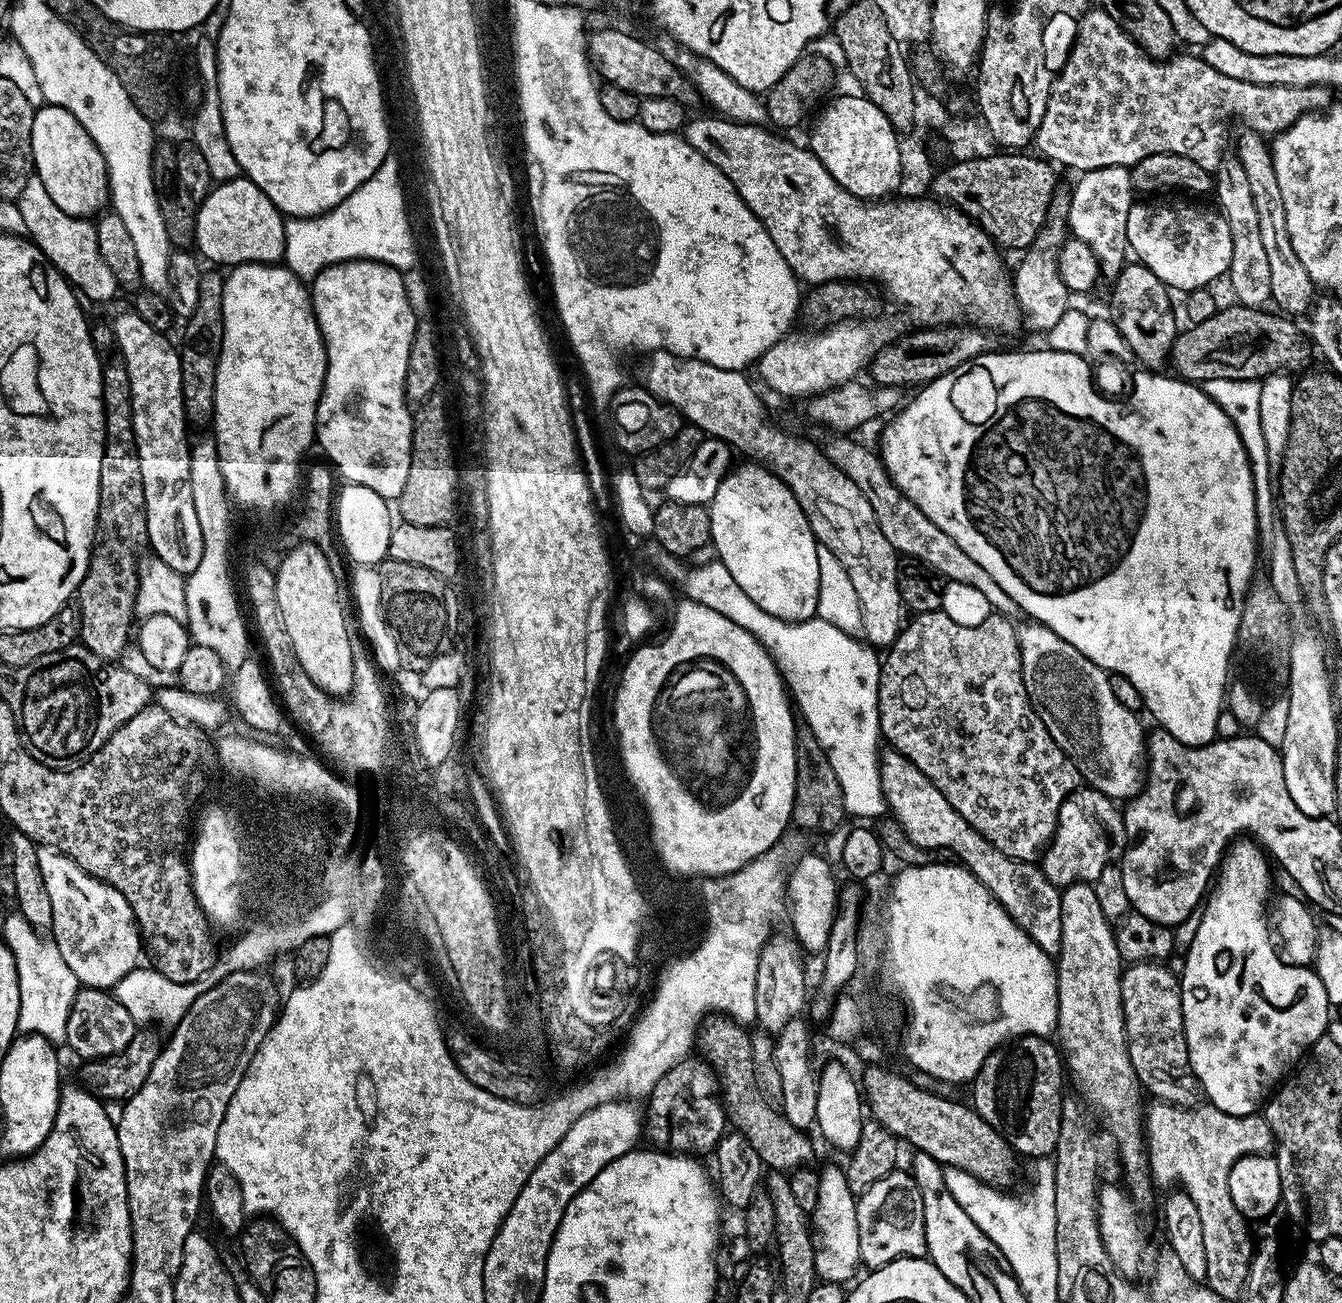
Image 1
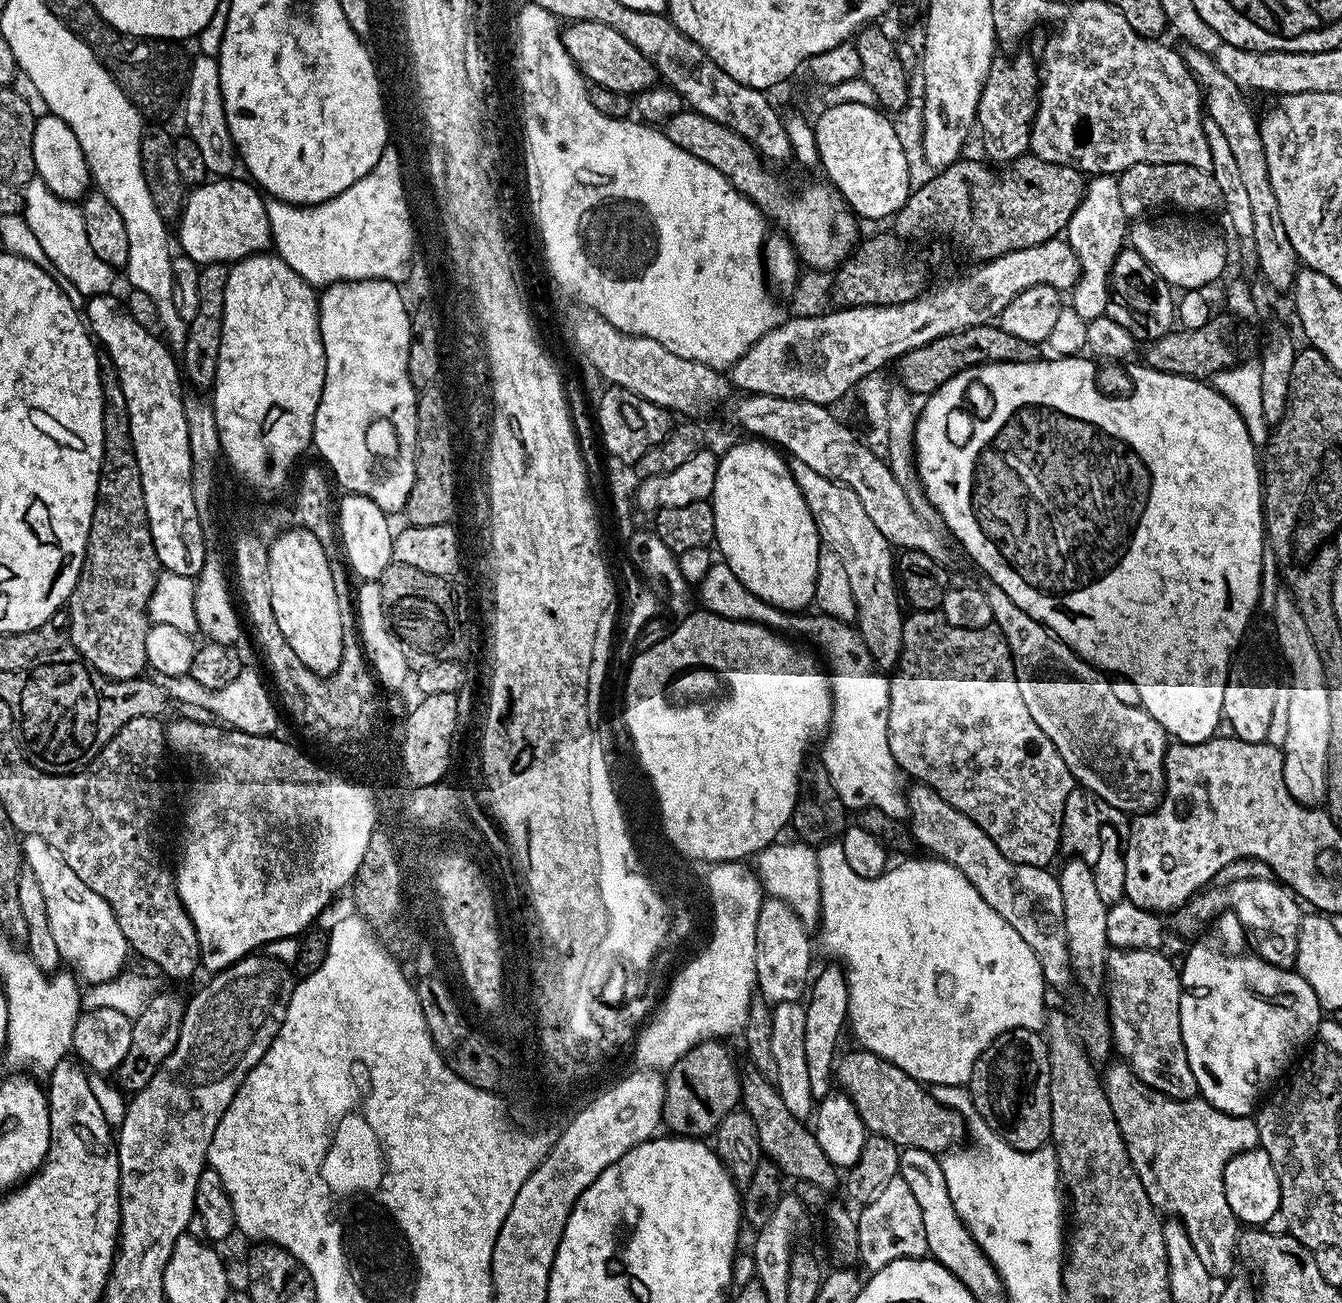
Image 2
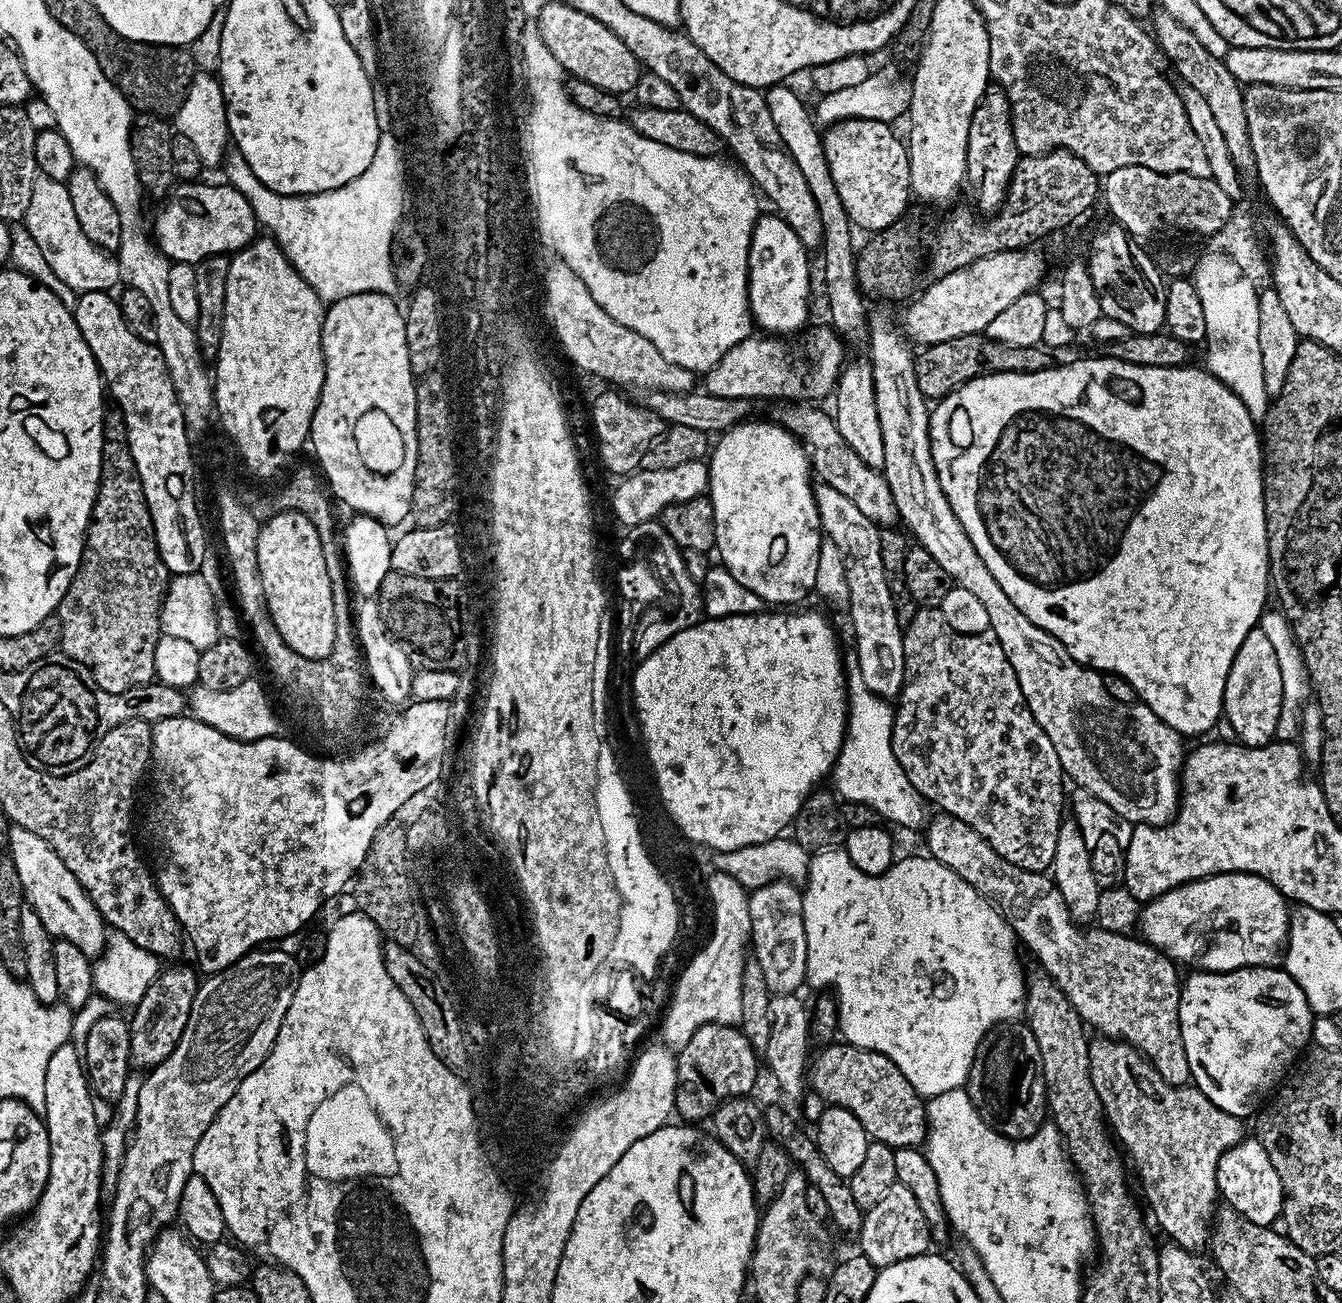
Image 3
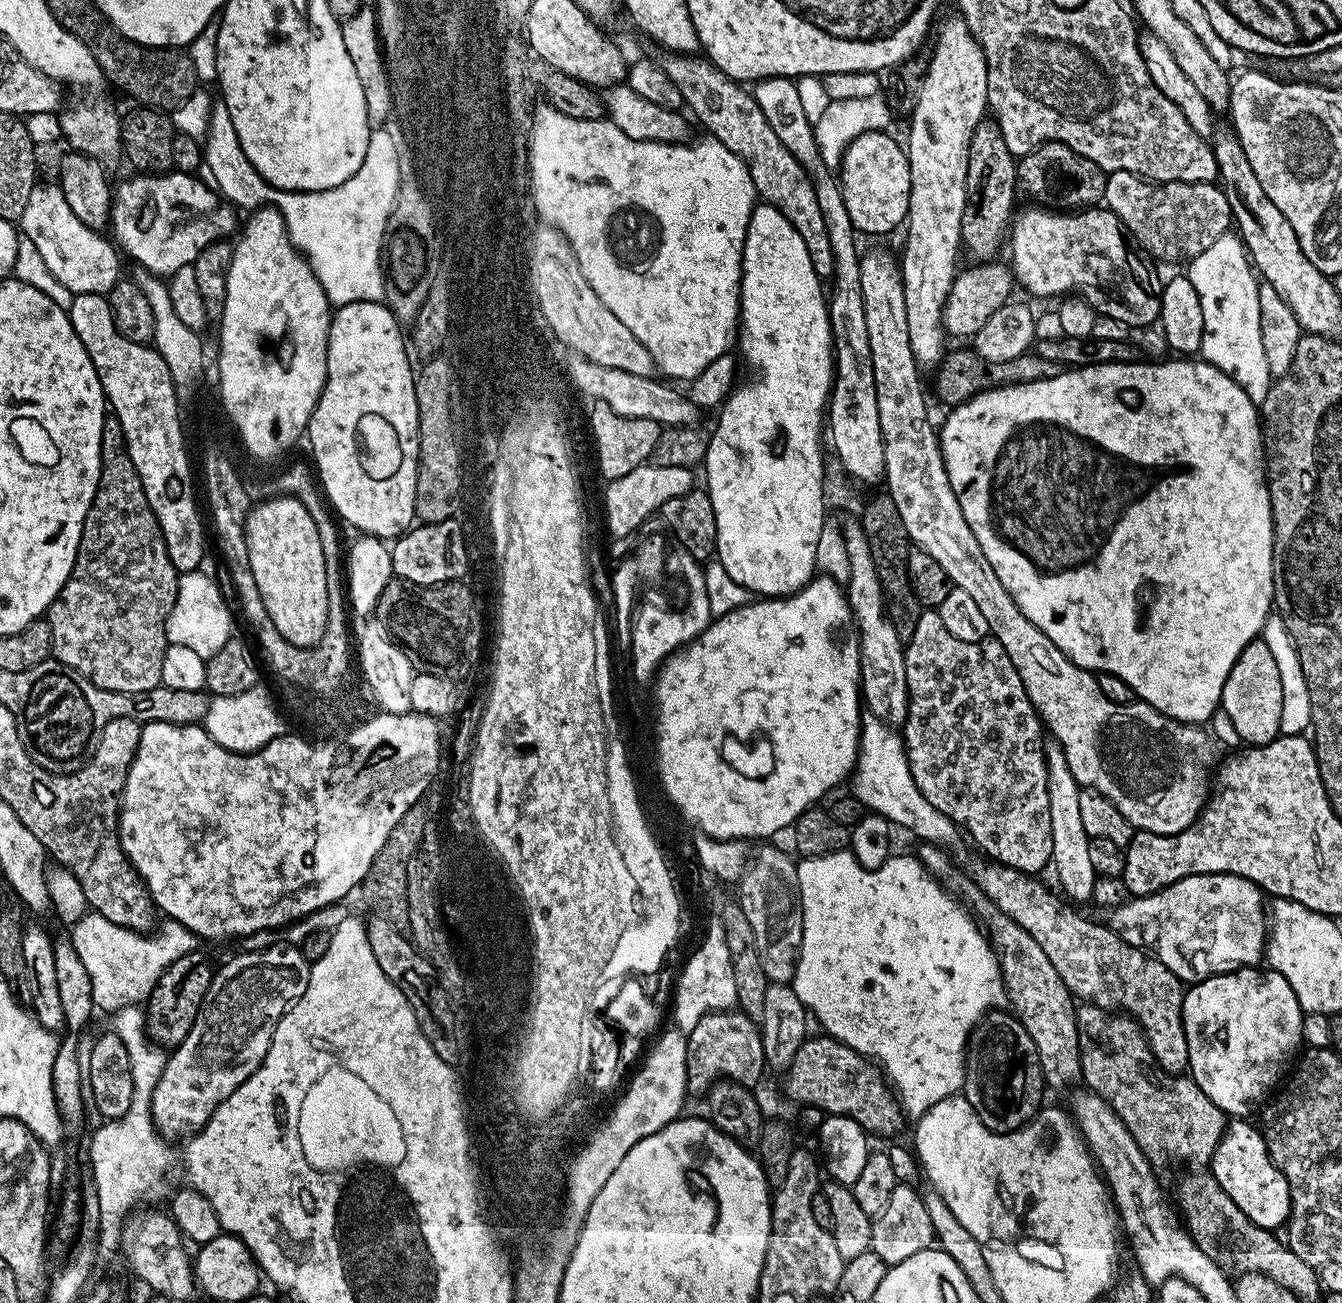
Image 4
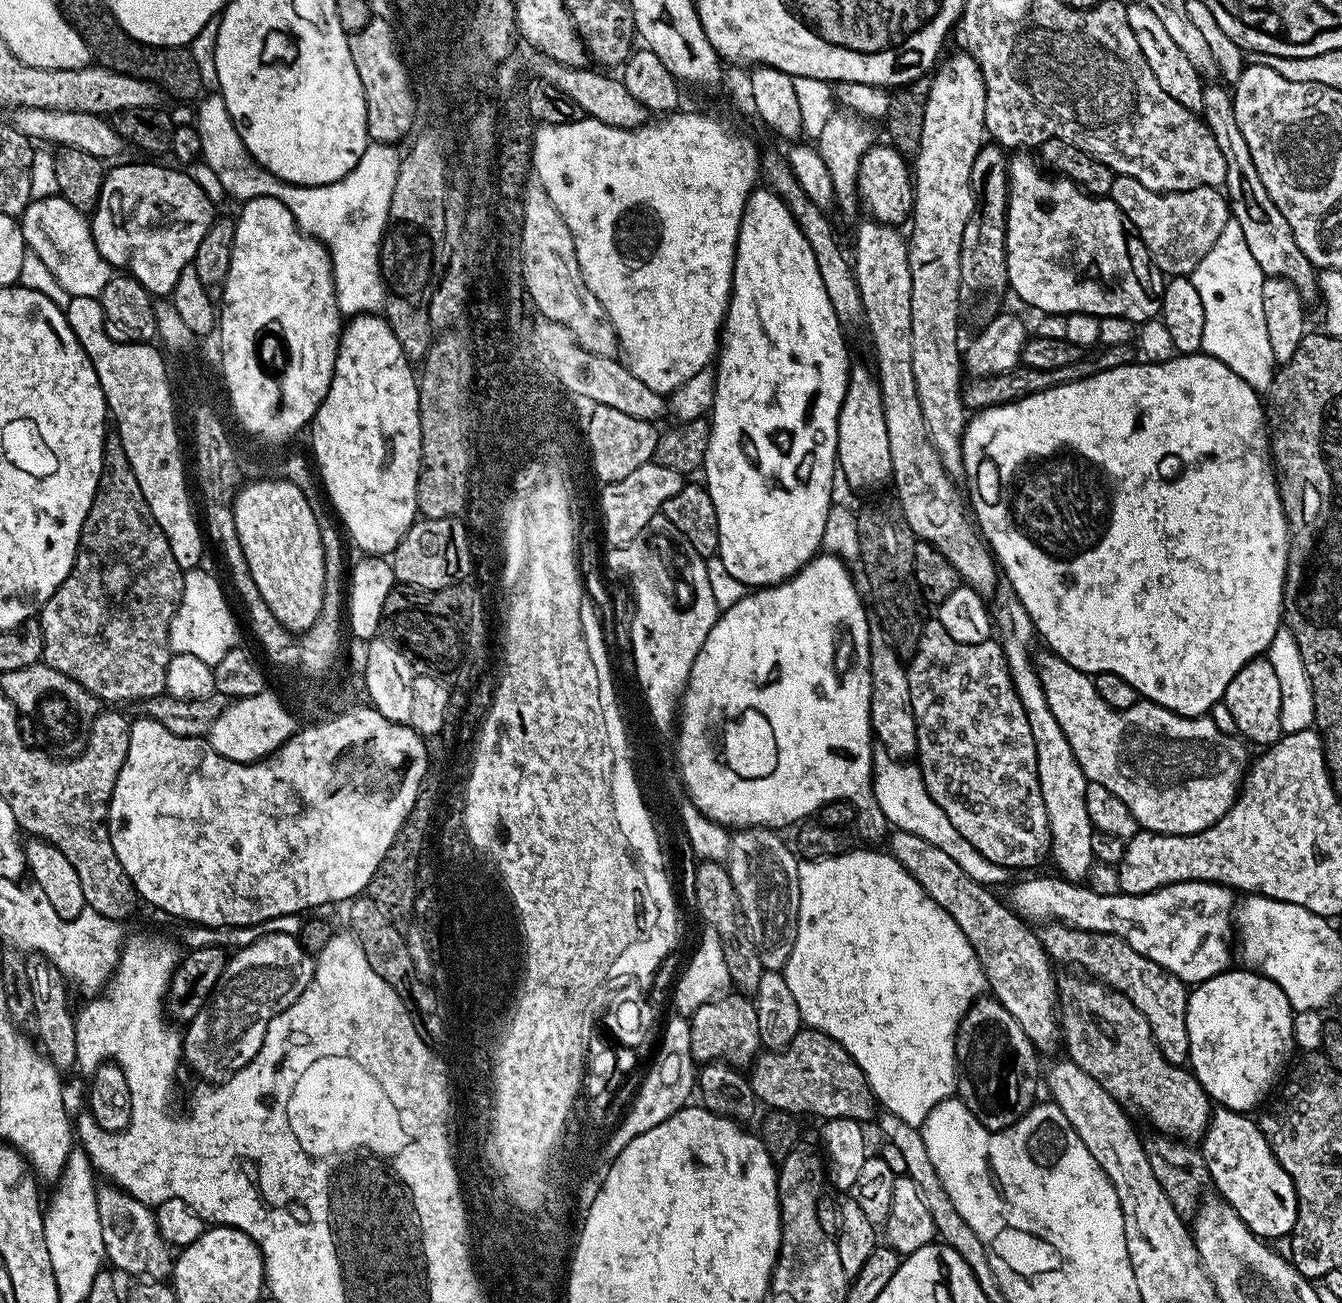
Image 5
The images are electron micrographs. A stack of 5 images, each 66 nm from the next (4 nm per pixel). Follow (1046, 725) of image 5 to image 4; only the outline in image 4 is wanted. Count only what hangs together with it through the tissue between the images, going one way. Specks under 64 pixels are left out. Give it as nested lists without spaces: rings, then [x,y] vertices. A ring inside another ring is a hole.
[[[1048,742],[1044,745],[1044,760],[1048,763],[1048,793],[1050,794],[1050,826],[1052,827],[1051,871],[1056,871],[1059,891],[1069,901],[1092,900],[1097,874],[1090,863],[1090,838],[1082,822],[1082,805],[1079,804],[1080,783],[1070,774],[1066,766],[1066,754],[1062,754],[1059,744]]]

